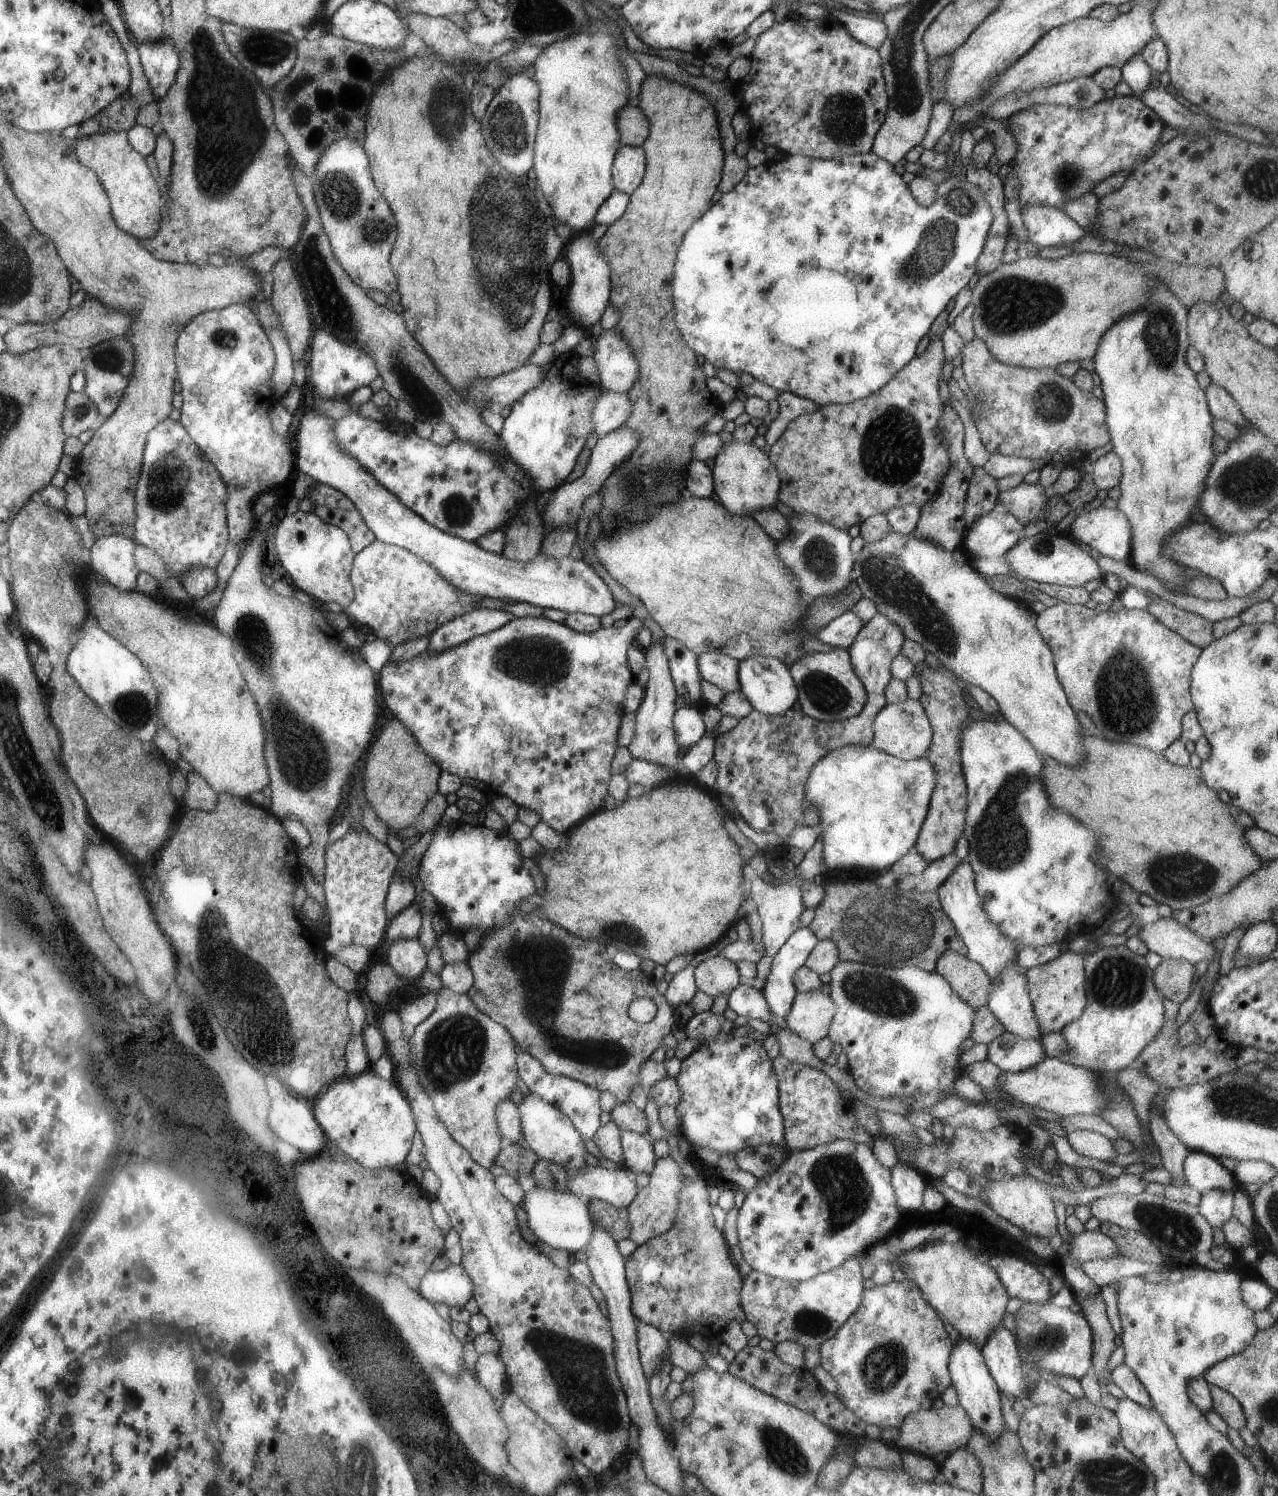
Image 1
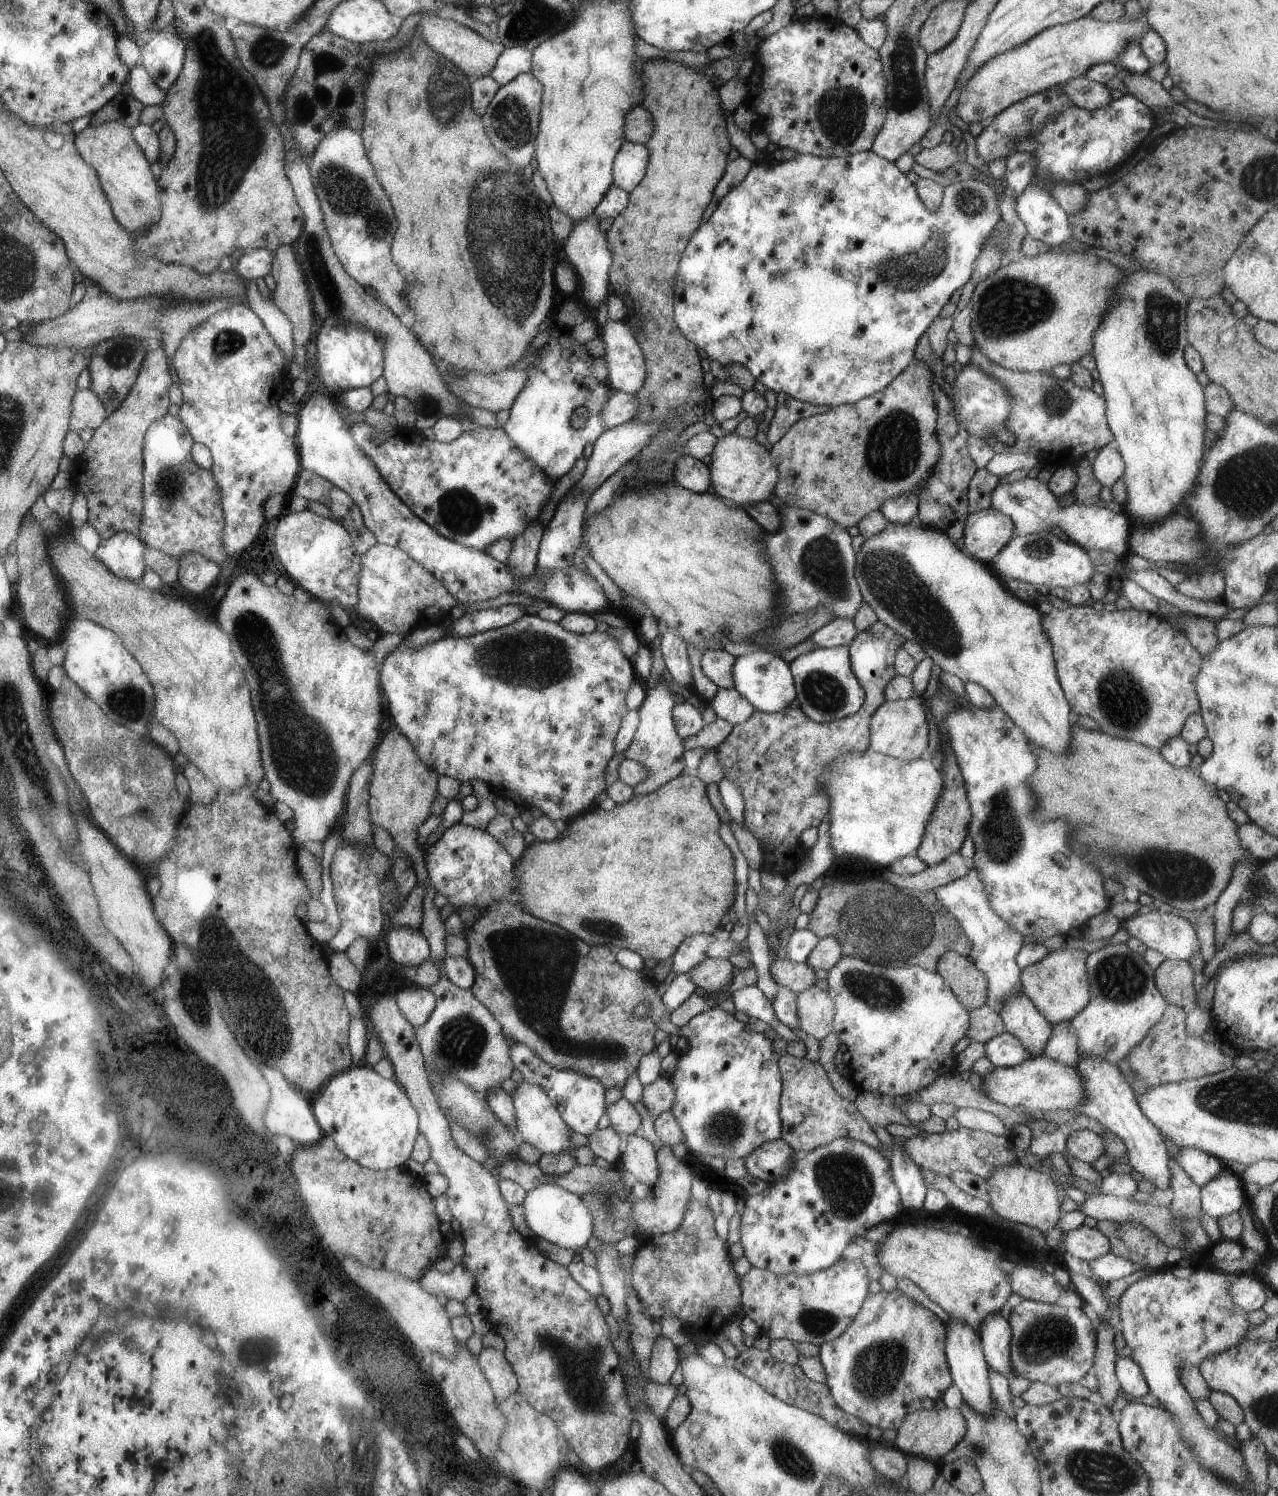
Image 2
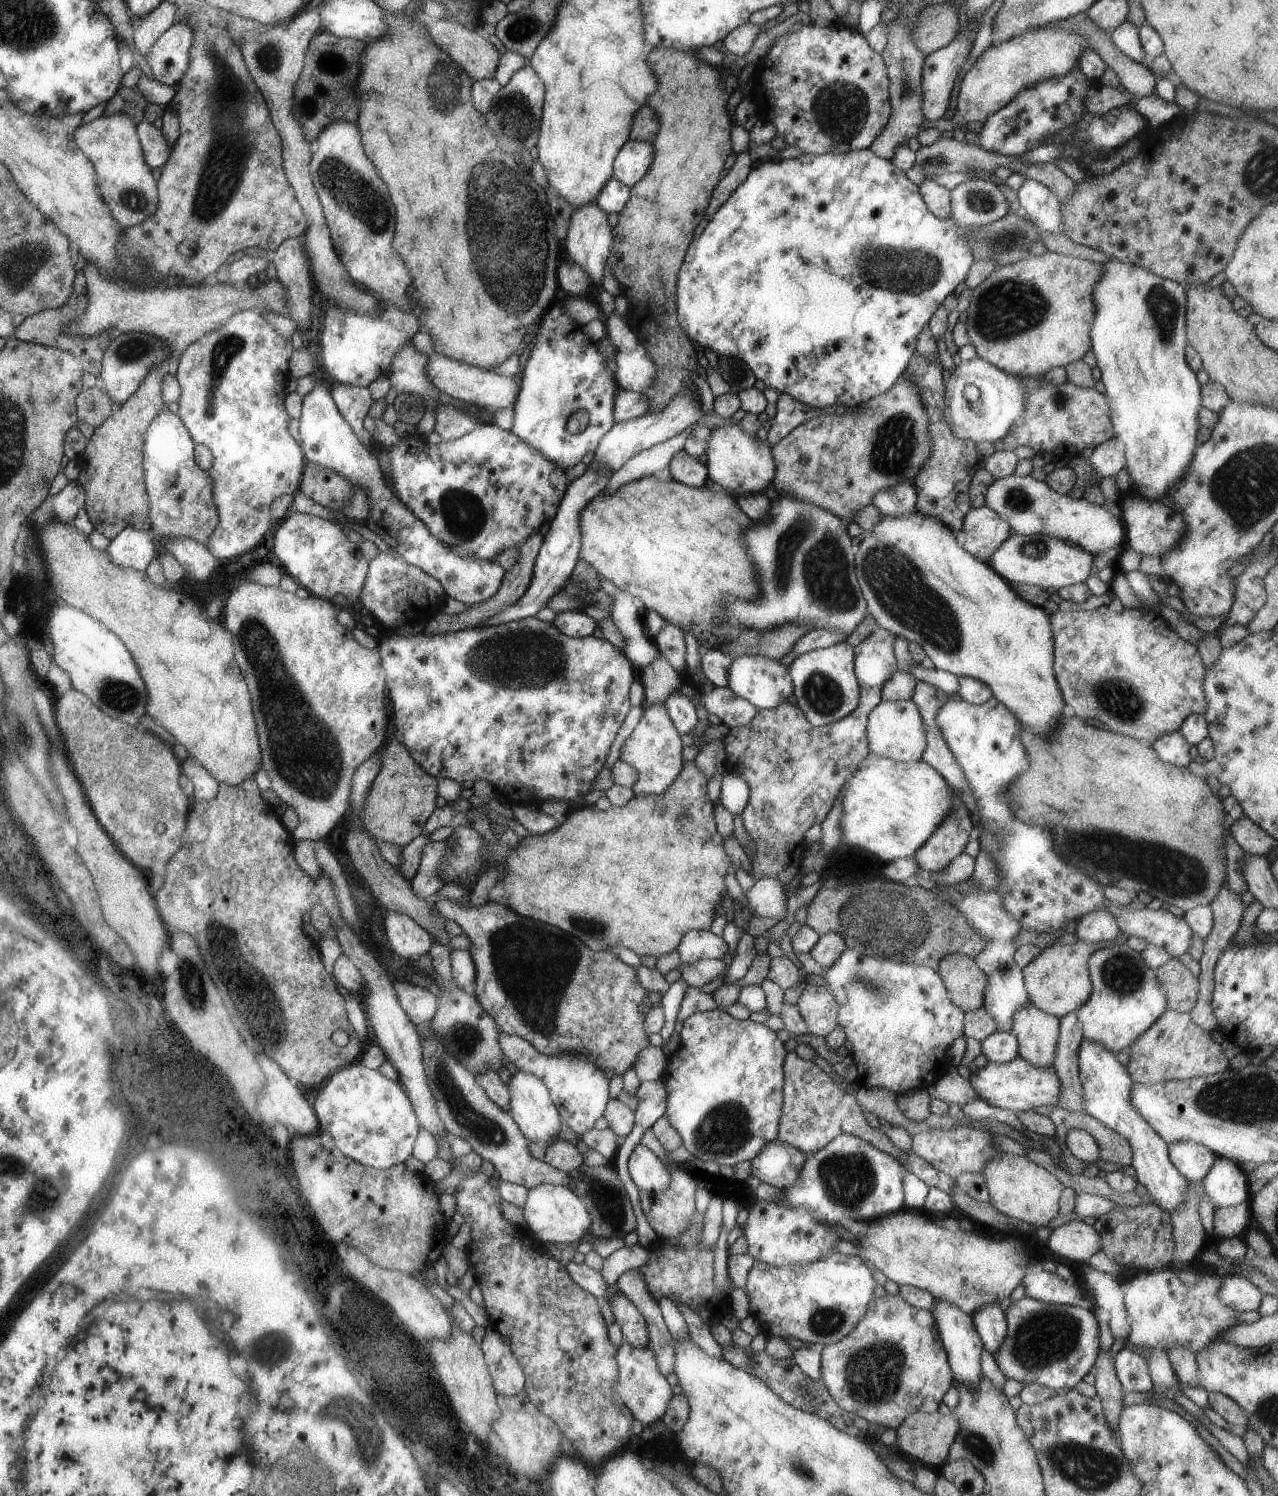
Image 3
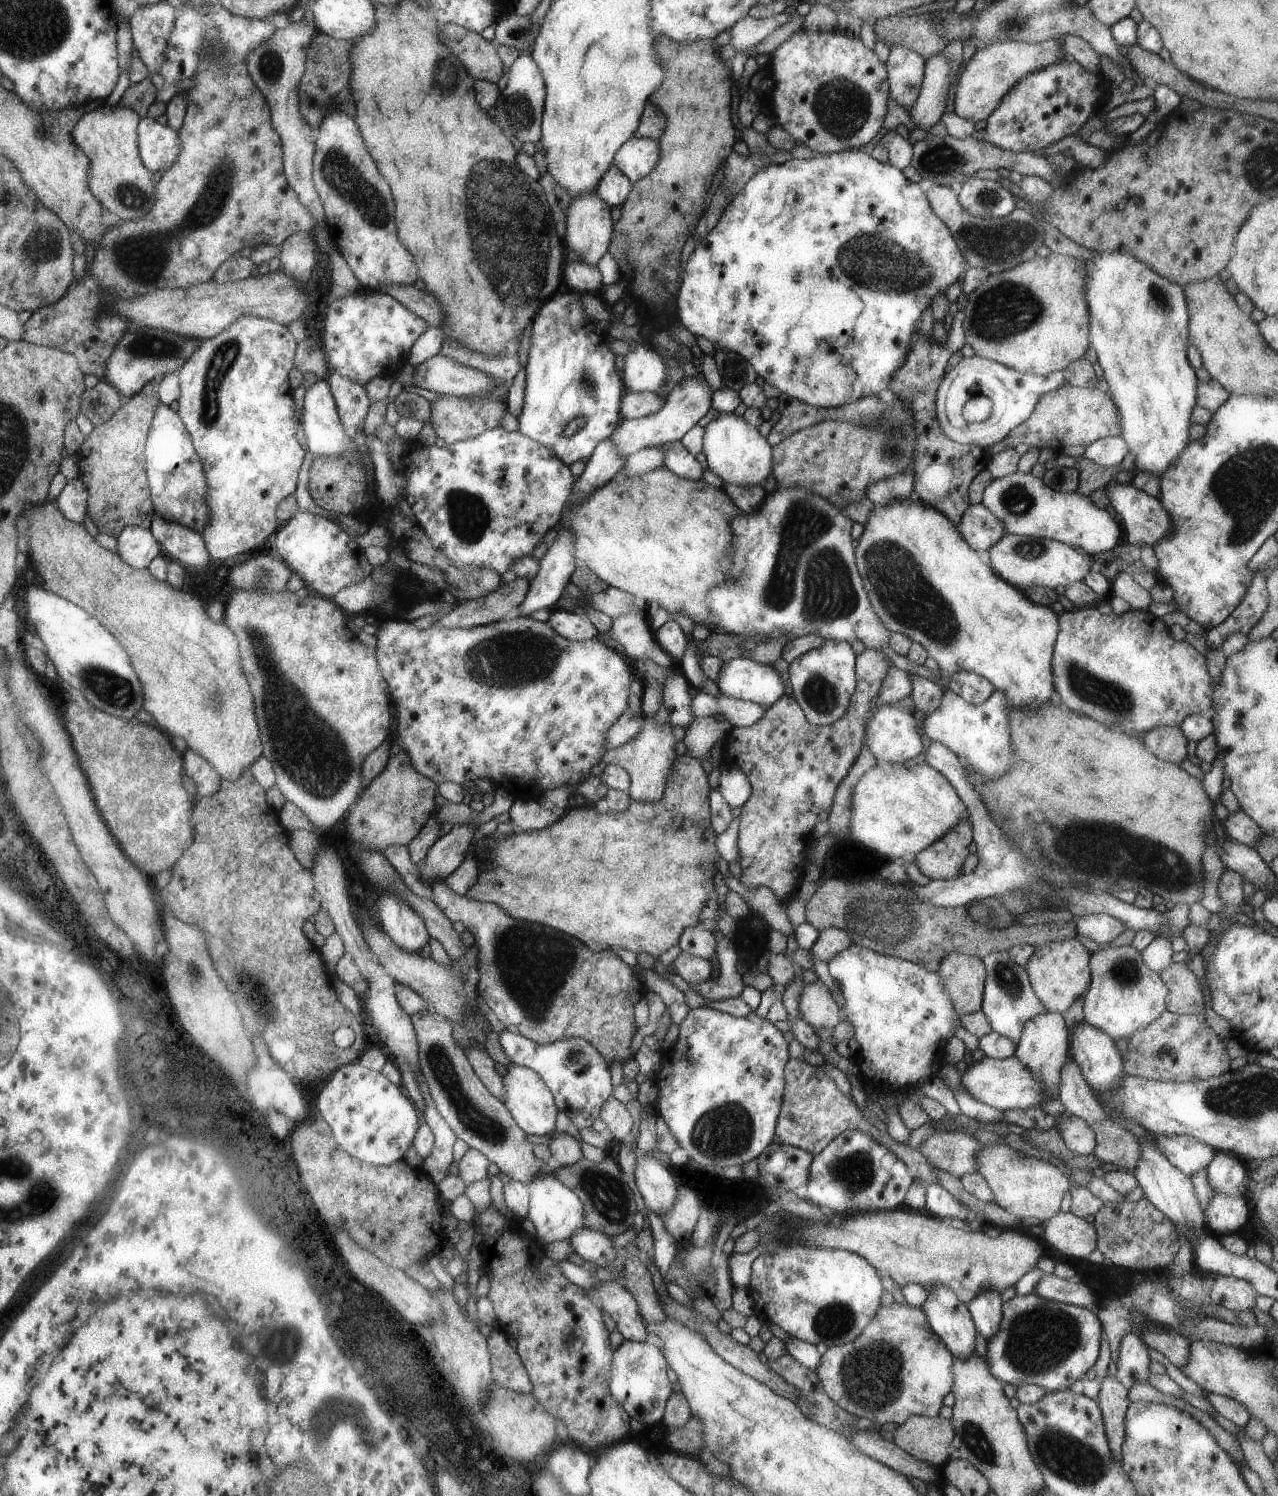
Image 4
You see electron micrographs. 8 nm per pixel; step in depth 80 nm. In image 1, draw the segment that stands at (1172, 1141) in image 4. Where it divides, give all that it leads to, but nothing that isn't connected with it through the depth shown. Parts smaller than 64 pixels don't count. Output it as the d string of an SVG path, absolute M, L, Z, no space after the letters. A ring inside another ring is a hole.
M1191 1150L1184 1159L1183 1171L1187 1184L1200 1194L1210 1189L1234 1189L1238 1186L1233 1173L1226 1169L1215 1156Z

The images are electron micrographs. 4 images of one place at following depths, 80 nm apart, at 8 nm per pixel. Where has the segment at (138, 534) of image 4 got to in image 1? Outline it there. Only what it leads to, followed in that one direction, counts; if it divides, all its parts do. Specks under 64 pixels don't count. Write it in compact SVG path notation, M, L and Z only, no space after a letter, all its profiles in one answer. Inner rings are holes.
M124 535L96 538L90 549L93 572L121 591L137 590L137 576L141 570L136 562L136 548L134 538Z

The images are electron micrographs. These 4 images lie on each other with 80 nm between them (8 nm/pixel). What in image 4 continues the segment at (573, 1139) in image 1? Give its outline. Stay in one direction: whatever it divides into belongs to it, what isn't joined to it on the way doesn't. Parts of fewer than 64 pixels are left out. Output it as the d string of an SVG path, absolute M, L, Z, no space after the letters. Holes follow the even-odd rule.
M512 1063L506 1066L502 1076L505 1095L501 1098L504 1106L514 1117L516 1124L533 1140L545 1140L555 1130L556 1115L559 1107L556 1106L555 1097L542 1080L542 1076L534 1069Z

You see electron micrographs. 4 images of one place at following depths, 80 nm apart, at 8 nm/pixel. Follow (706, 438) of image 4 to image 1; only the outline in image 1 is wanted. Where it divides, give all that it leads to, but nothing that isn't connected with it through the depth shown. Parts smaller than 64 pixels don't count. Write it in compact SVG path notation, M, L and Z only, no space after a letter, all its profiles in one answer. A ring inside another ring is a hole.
M733 439L730 443L723 443L712 460L711 471L713 474L714 497L726 507L729 513L733 515L751 515L757 510L776 508L779 502L781 478L772 464L769 454L756 447L753 442L747 443Z

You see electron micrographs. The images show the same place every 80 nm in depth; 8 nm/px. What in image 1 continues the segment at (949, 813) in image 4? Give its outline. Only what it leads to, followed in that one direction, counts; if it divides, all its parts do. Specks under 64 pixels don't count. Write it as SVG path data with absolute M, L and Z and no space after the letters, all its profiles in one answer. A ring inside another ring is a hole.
M846 745L830 751L811 770L806 781L806 798L819 810L818 830L823 838L826 870L849 870L853 867L886 870L908 854L916 844L931 796L936 786L936 771L925 757L904 760L871 746Z

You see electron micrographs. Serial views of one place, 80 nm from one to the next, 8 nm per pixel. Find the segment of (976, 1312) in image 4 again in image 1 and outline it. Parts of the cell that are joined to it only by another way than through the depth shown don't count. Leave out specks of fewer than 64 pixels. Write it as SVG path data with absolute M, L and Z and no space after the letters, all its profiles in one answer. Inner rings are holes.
M1003 1325L992 1331L981 1346L986 1366L998 1385L1000 1392L1012 1400L1025 1402L1027 1394L1034 1388L1026 1386L1023 1377L1023 1362L1019 1357L1015 1334Z

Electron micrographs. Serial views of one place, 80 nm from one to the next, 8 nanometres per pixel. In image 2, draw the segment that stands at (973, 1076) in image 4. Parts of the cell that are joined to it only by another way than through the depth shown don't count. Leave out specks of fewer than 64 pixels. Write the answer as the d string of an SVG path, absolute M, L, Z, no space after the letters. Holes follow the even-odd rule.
M1045 1055L1024 1059L1013 1067L995 1068L985 1078L985 1092L990 1100L1008 1108L1024 1108L1028 1111L1055 1111L1058 1109L1079 1110L1084 1091L1081 1076L1076 1067L1069 1067L1049 1059Z

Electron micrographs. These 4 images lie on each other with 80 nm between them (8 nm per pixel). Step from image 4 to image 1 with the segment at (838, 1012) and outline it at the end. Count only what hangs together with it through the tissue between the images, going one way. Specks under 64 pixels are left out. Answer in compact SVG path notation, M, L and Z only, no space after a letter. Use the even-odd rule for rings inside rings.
M821 989L796 993L785 1027L805 1038L811 1045L829 1036L836 1007L831 995Z

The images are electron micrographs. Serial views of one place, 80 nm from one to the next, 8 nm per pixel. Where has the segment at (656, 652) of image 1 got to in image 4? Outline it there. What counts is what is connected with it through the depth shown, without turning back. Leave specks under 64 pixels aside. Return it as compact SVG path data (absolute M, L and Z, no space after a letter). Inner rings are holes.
M652 717L643 718L643 728L639 736L620 749L608 749L601 758L607 765L616 765L627 770L631 783L627 793L633 801L656 802L662 798L669 784L671 770L675 761L674 744L677 743L676 733L670 725L656 726Z

